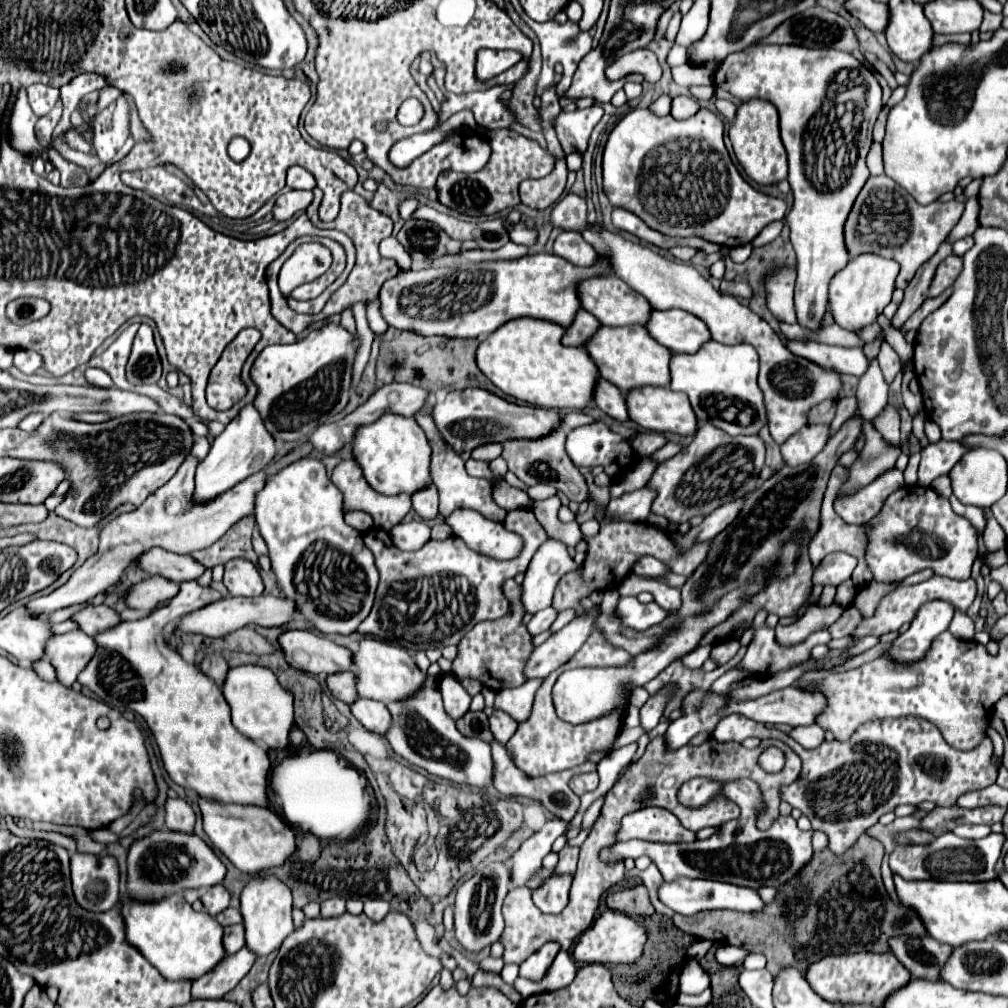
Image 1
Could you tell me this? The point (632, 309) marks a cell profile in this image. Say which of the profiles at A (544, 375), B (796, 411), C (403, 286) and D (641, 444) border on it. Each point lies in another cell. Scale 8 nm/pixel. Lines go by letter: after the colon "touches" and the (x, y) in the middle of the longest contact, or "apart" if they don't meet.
A: apart
B: touches (634, 290)
C: touches (586, 279)
D: apart

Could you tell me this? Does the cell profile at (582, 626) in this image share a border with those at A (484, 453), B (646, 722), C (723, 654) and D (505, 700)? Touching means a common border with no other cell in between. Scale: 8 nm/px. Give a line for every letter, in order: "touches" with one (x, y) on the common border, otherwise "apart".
A: apart
B: apart
C: apart
D: touches (533, 679)

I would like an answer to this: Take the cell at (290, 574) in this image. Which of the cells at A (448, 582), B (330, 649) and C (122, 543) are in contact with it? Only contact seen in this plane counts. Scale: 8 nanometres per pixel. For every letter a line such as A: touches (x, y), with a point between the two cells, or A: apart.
A: touches (374, 563)
B: touches (323, 634)
C: touches (255, 495)

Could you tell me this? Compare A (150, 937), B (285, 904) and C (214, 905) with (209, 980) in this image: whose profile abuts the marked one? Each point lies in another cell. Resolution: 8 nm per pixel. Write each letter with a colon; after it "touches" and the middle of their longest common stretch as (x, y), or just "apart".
A: touches (211, 968)
B: touches (251, 949)
C: apart

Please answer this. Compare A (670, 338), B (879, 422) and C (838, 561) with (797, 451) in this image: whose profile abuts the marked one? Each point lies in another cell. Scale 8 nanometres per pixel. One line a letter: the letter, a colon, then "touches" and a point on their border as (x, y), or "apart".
A: apart
B: apart
C: apart

